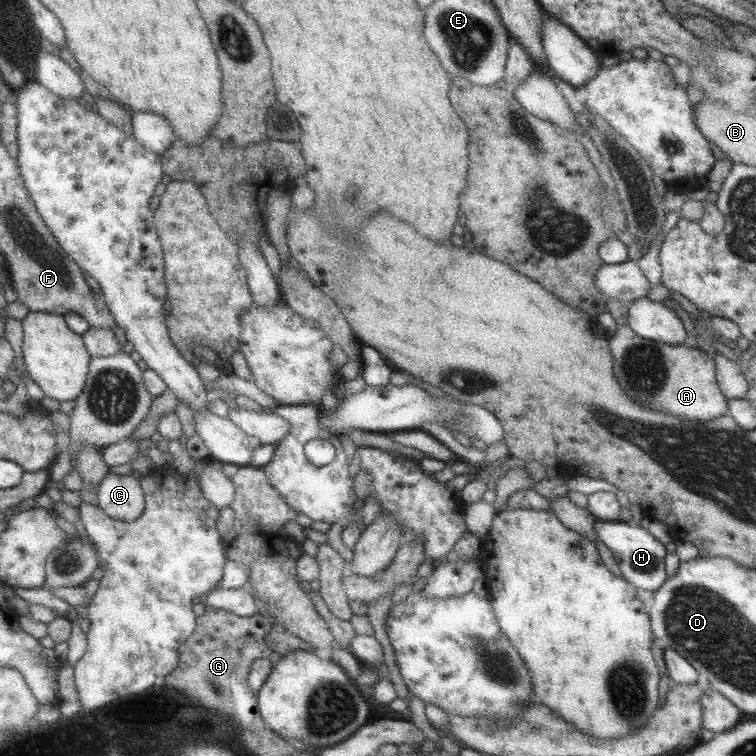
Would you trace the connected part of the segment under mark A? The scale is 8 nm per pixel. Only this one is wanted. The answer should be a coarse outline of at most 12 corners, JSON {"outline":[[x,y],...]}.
{"outline":[[616,325],[607,346],[639,405],[695,421],[727,414],[713,357]]}

